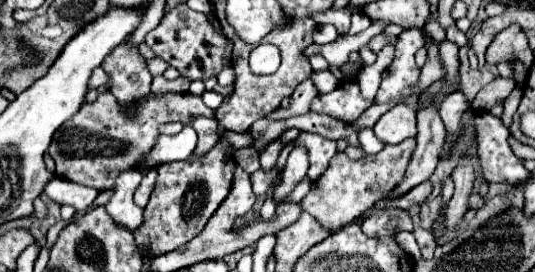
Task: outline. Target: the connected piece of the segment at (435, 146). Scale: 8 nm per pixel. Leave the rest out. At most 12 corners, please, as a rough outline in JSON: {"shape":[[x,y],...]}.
{"shape":[[444,95],[420,109],[418,145],[404,179],[384,199],[420,185],[438,165],[446,137],[438,115]]}

